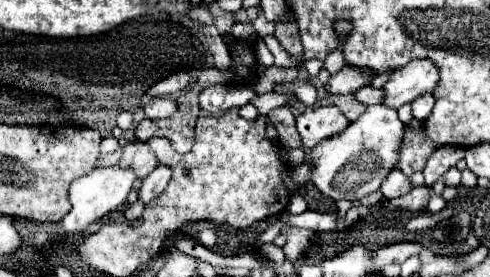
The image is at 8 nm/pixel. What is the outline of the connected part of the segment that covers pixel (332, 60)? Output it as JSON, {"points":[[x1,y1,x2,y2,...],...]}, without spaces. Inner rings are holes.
{"points":[[333,50,333,52,325,58,325,68,327,68,331,74,339,72,343,66,345,66,345,60,343,60,341,50]]}

